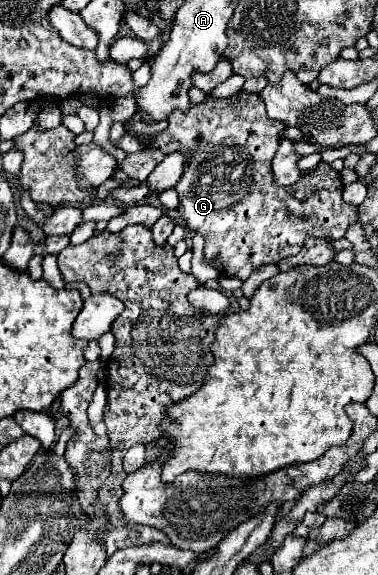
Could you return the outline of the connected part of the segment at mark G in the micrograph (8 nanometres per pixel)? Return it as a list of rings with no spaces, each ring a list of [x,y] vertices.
[[[240,91],[232,97],[226,97],[226,99],[220,99],[220,97],[214,97],[214,95],[206,95],[206,99],[202,103],[192,103],[186,111],[180,111],[180,109],[174,109],[170,115],[168,115],[168,127],[158,133],[156,137],[150,139],[150,145],[160,149],[162,153],[184,153],[188,157],[188,163],[184,167],[184,173],[180,177],[180,181],[176,183],[176,191],[178,191],[178,197],[180,197],[180,205],[178,205],[178,213],[182,215],[182,219],[186,221],[186,225],[190,229],[194,229],[196,233],[202,233],[204,239],[206,239],[206,247],[204,247],[204,259],[214,265],[218,269],[220,275],[226,275],[226,277],[236,277],[240,281],[244,281],[256,267],[260,265],[266,265],[266,263],[278,263],[286,257],[292,257],[296,253],[300,253],[302,245],[304,245],[304,239],[306,237],[332,237],[332,239],[340,239],[344,237],[348,225],[352,225],[356,219],[358,219],[358,207],[352,205],[352,203],[346,203],[342,199],[342,179],[340,179],[340,173],[334,171],[328,163],[320,161],[312,171],[308,171],[306,175],[302,175],[294,185],[290,187],[278,187],[274,183],[274,173],[272,173],[272,157],[280,145],[280,139],[282,139],[282,131],[286,129],[282,125],[282,121],[274,121],[266,115],[266,109],[264,109],[264,101],[260,99],[258,93],[248,93],[248,91]]]

